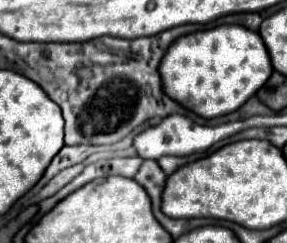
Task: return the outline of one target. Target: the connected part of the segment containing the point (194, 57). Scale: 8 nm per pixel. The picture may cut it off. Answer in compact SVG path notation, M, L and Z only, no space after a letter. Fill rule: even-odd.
M221 24L177 38L159 64L163 92L201 118L235 112L267 82L271 72L269 52L259 34L237 24Z

